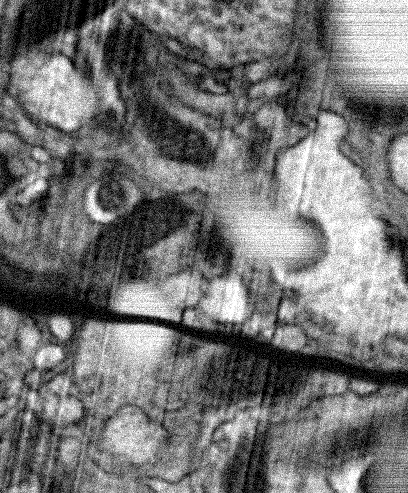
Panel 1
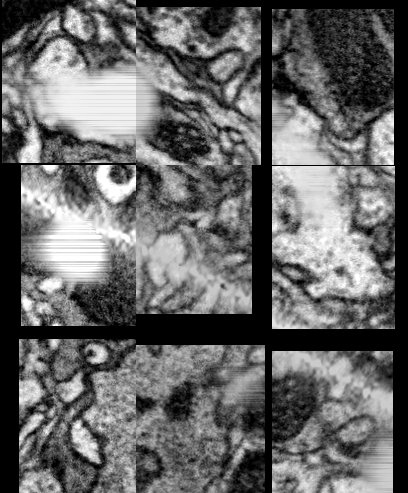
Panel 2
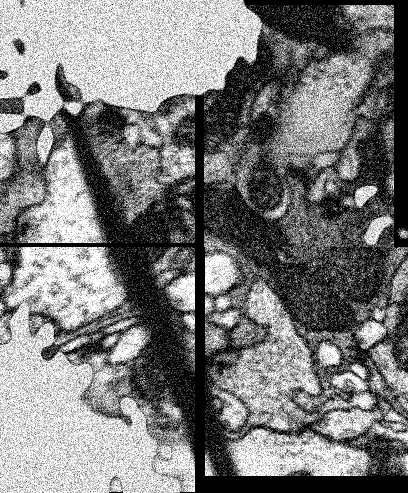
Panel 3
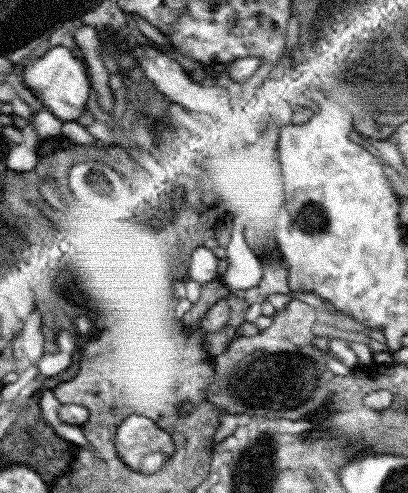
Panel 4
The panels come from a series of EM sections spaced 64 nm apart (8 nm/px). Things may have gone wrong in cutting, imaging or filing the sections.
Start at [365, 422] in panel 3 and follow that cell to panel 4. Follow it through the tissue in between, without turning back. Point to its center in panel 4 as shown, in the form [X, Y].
[74, 414]

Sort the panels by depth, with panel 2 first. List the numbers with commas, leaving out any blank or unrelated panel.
2, 4, 1, 3

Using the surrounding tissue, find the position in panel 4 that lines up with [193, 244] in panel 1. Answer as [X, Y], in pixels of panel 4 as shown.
[200, 224]

